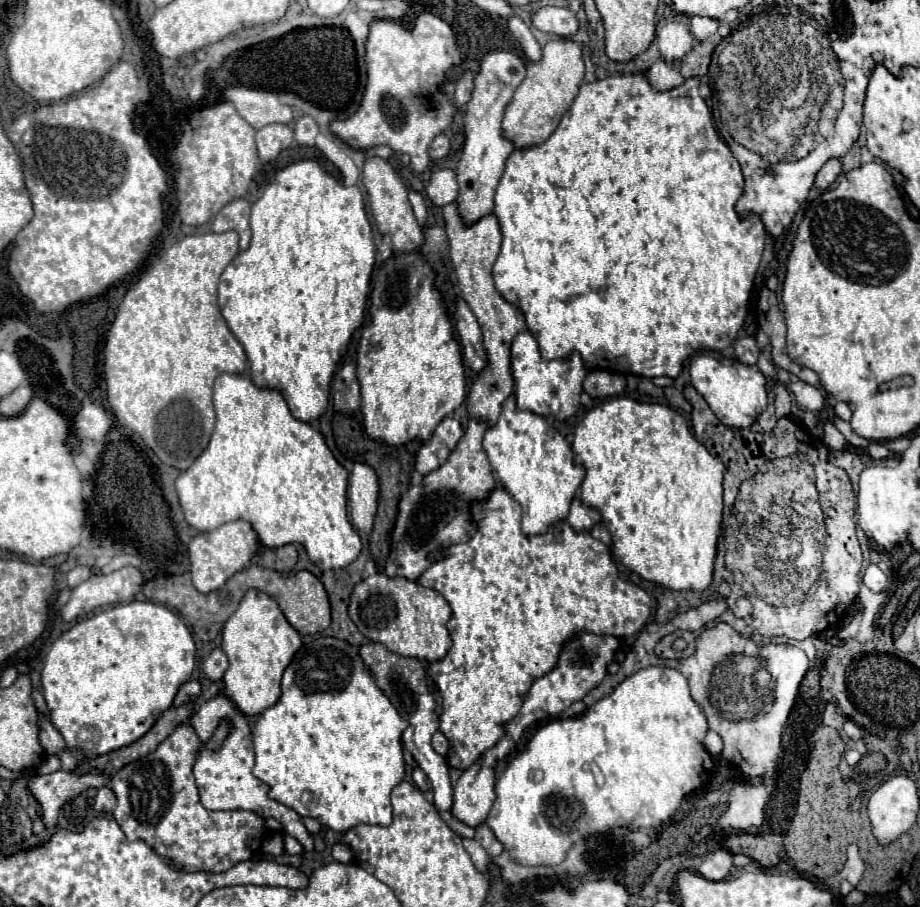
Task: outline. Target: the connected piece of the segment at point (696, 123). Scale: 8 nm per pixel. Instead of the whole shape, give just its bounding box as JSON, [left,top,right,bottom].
[493,73,767,379]

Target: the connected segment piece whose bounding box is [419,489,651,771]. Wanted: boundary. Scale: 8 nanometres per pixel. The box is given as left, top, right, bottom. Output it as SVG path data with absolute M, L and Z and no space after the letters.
M495 489L487 501L483 503L475 503L473 505L473 521L477 523L477 533L467 541L467 543L459 543L459 545L451 545L449 547L449 553L435 553L433 559L435 563L419 577L419 583L423 587L431 587L435 591L439 591L447 603L451 605L453 609L453 617L449 621L449 633L451 633L451 639L453 639L453 647L449 649L447 657L443 661L437 661L437 663L431 663L429 667L429 675L433 677L433 681L437 683L439 691L441 691L441 697L443 697L443 713L439 717L439 731L447 737L449 741L449 753L445 755L447 759L447 765L453 767L453 769L461 769L465 771L467 767L471 767L489 747L493 747L501 737L503 737L503 725L501 723L507 723L509 719L513 719L517 715L517 711L521 709L521 697L529 691L531 683L537 679L537 677L543 677L545 673L549 673L549 669L553 669L553 665L557 663L557 657L563 649L563 643L573 637L575 633L581 633L581 631L591 631L591 633L607 633L607 635L613 635L613 637L631 637L635 633L639 633L649 615L651 615L651 597L637 585L633 583L627 583L627 581L621 581L619 575L617 575L617 565L611 557L611 551L607 545L603 545L601 541L593 539L589 531L583 531L583 533L577 533L573 531L567 521L559 521L559 523L553 523L545 535L535 535L535 537L527 537L523 535L521 531L521 505L517 505L517 501L513 501L509 497L509 493L505 489Z

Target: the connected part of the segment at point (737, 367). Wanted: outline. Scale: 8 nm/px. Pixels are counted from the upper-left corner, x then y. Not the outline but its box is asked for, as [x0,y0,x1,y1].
[689,355,767,429]

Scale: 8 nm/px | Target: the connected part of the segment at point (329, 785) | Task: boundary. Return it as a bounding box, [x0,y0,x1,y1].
[253,637,407,833]

